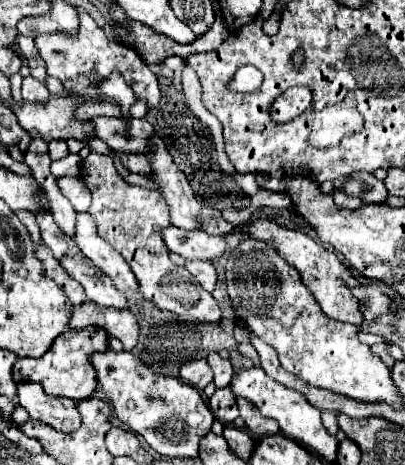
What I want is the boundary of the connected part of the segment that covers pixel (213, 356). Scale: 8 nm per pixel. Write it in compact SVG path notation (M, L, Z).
M209 353L207 361L209 361L209 365L211 365L213 373L215 373L213 383L217 387L227 387L231 383L231 377L233 377L233 365L229 361L221 359L219 353Z

